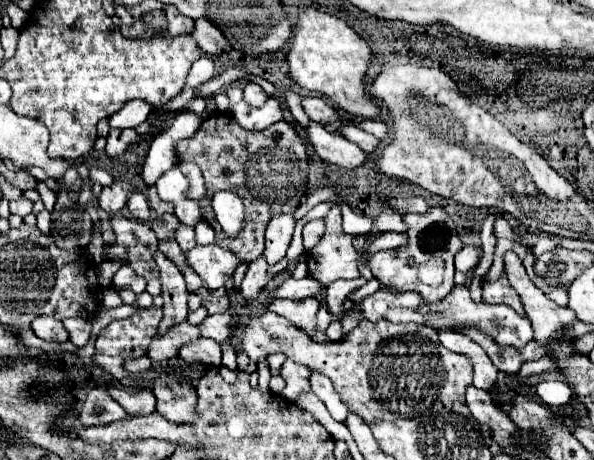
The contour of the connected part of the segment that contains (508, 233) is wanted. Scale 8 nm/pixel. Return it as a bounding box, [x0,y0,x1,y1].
[494,212,516,240]

